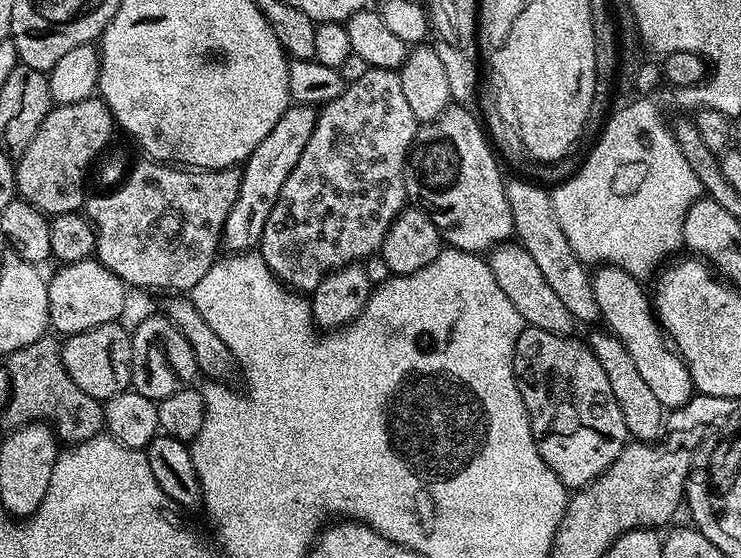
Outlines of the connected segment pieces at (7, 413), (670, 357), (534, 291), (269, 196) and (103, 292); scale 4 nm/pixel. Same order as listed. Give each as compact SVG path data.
M46 334L38 338L38 342L30 342L30 346L22 346L22 350L14 350L6 357L8 381L12 390L8 393L8 404L3 408L2 416L5 429L8 430L43 422L54 429L65 445L71 446L105 431L104 405L86 394L86 390L81 390L74 383L74 378L66 374L60 345L61 341L55 335Z
M613 264L597 267L591 273L591 282L600 320L606 325L607 331L617 336L626 350L630 350L630 358L634 358L642 379L649 384L658 402L662 402L665 410L683 406L694 394L692 375L680 353L666 339L656 318L653 301L640 285L643 283Z
M516 242L497 244L491 249L487 262L498 286L506 294L506 298L514 302L514 310L518 310L518 314L523 318L527 327L546 330L550 334L559 336L567 336L573 331L571 328L574 327L574 319L566 310L565 303L550 290L550 285L543 278L541 270L538 270L534 258L524 247Z
M289 106L282 118L278 118L274 130L270 130L270 134L258 142L254 154L244 161L238 198L224 223L222 248L225 253L248 254L259 245L266 218L270 218L270 210L274 210L274 202L278 202L278 194L286 178L290 178L290 170L294 170L298 158L302 158L302 150L306 150L310 134L314 134L317 115L315 107Z
M75 260L73 264L61 263L59 267L48 280L48 301L51 316L49 325L53 329L57 328L55 331L61 337L94 330L94 326L114 324L121 319L120 315L128 304L129 289L124 281L119 280L106 266L102 266L99 260Z

